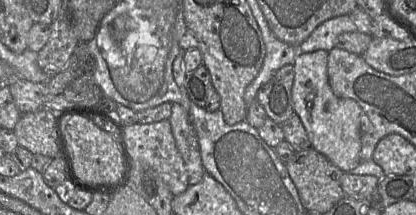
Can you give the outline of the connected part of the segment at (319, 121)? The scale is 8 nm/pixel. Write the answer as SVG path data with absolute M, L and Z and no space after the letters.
M317 50L296 56L293 63L293 108L307 132L311 147L348 173L362 162L361 107L356 101L339 98L333 93L328 80L328 54L327 51Z

